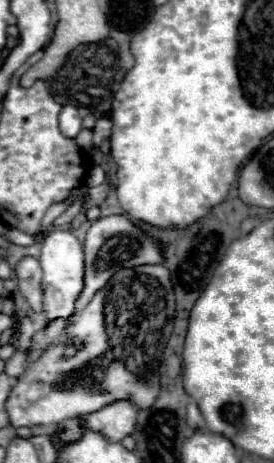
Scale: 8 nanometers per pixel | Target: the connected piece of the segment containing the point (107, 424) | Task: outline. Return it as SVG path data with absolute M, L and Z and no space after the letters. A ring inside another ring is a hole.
M115 400L103 406L99 412L87 416L87 426L95 432L105 434L111 442L121 442L135 428L137 406L131 400Z

